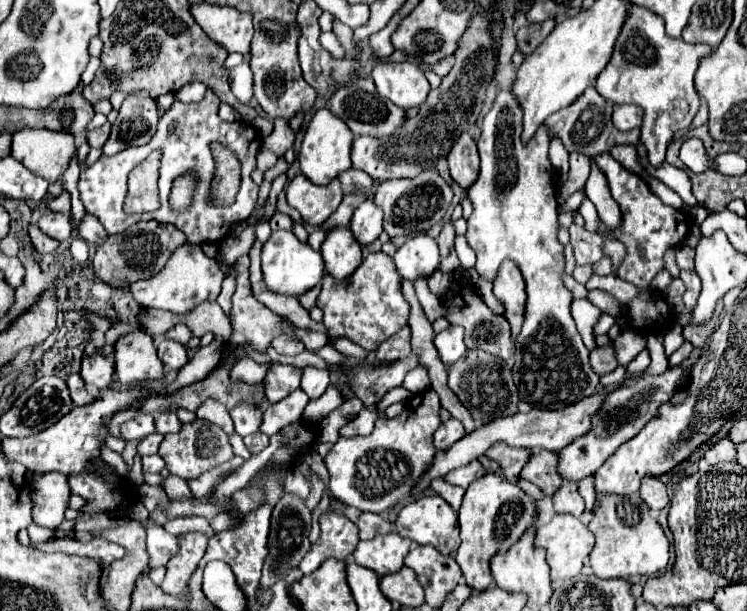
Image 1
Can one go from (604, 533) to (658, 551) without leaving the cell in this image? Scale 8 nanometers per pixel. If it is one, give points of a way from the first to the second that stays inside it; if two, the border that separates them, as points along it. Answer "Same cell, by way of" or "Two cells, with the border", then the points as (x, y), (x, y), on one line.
Same cell, by way of (606, 535)

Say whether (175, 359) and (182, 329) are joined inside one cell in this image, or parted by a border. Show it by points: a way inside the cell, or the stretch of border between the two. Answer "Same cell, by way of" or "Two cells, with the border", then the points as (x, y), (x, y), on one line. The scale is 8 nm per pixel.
Two cells, with the border (165, 336), (167, 337), (167, 339), (172, 339), (173, 341), (180, 342), (180, 344), (183, 344), (185, 347), (187, 347)

